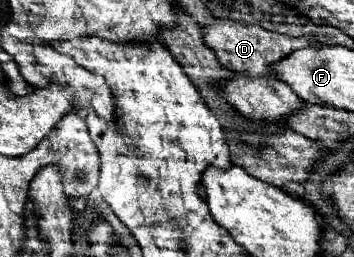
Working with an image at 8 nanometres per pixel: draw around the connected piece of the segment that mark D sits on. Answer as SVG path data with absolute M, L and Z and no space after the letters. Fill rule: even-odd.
M215 18L213 22L207 26L201 26L203 32L203 40L205 44L209 44L209 48L213 48L217 60L221 60L221 66L229 68L231 72L245 72L249 76L275 76L273 70L269 68L273 62L285 58L287 54L305 48L305 46L317 46L317 42L313 40L305 40L305 38L289 38L277 32L269 32L261 26L255 24L245 24L239 20L223 20L223 18Z

